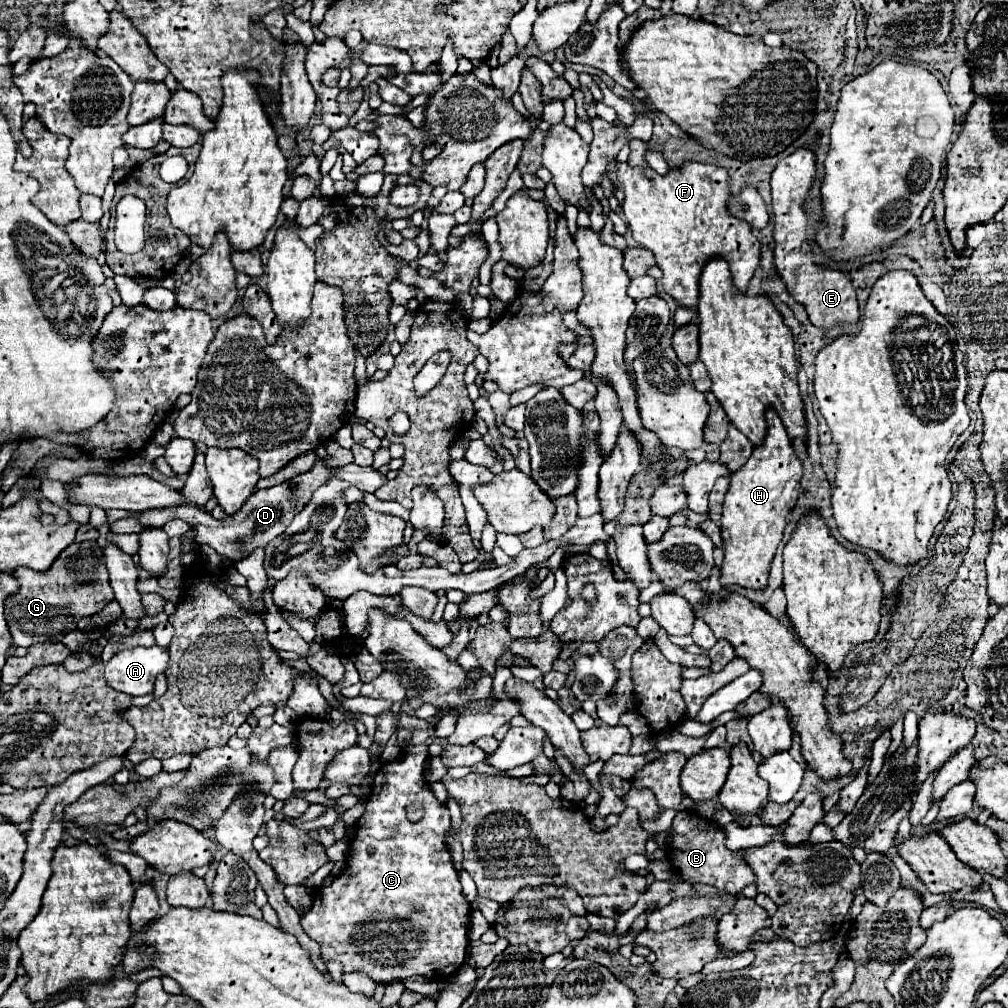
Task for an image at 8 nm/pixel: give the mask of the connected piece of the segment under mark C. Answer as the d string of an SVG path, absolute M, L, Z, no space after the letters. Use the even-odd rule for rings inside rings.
M414 745L406 749L400 759L382 765L374 777L374 787L366 801L366 811L356 821L354 837L346 857L346 869L334 877L328 887L316 891L312 905L300 917L300 925L306 935L320 943L322 959L342 963L344 975L364 973L380 985L404 981L414 975L430 981L440 981L450 977L466 961L470 903L462 895L458 871L446 847L450 811L430 791L430 785L424 777L426 759L428 747ZM412 803L424 805L424 817L416 823L406 817L406 809Z

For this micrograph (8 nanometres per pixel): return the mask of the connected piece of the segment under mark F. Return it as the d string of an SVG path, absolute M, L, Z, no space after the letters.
M698 161L682 163L670 169L668 175L642 179L632 191L624 193L622 213L634 239L654 253L656 265L664 273L664 291L684 307L698 305L698 279L710 257L724 257L730 263L740 291L746 291L754 269L760 265L760 243L746 221L728 213L730 199L728 171Z

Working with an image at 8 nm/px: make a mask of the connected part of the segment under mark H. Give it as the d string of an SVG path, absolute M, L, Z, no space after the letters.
M774 409L766 411L766 423L768 431L762 443L754 447L750 459L738 471L730 473L730 487L724 499L724 511L720 521L726 553L724 563L720 567L722 585L736 583L752 589L766 587L770 563L786 527L786 515L798 499L802 461L794 453L786 427L774 413Z

